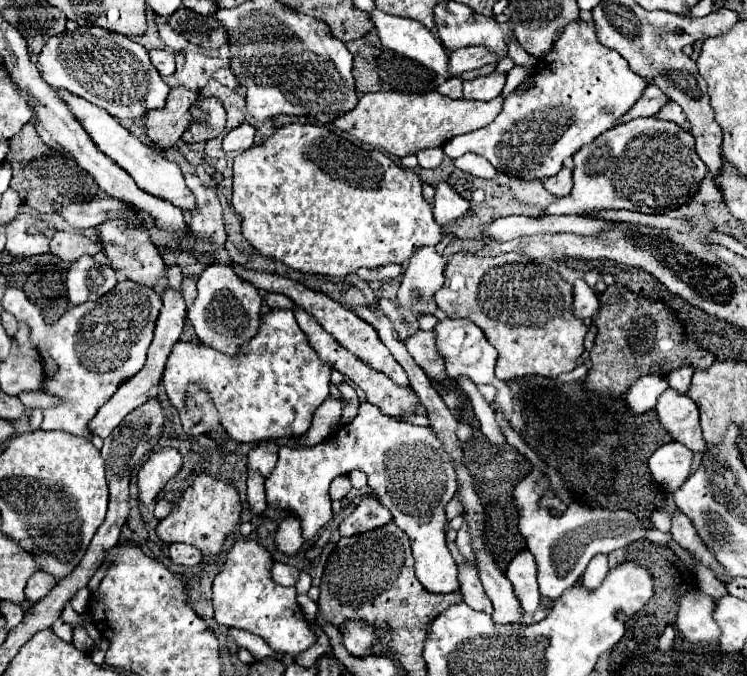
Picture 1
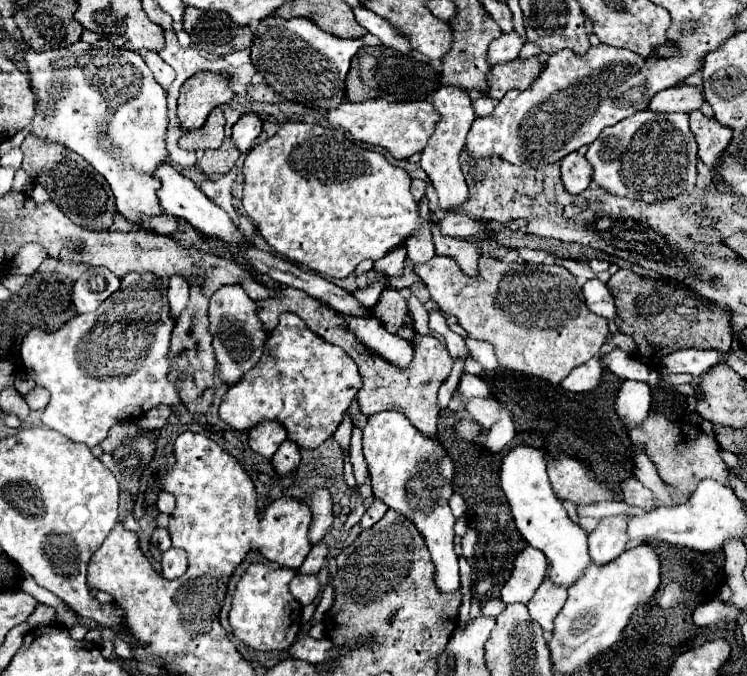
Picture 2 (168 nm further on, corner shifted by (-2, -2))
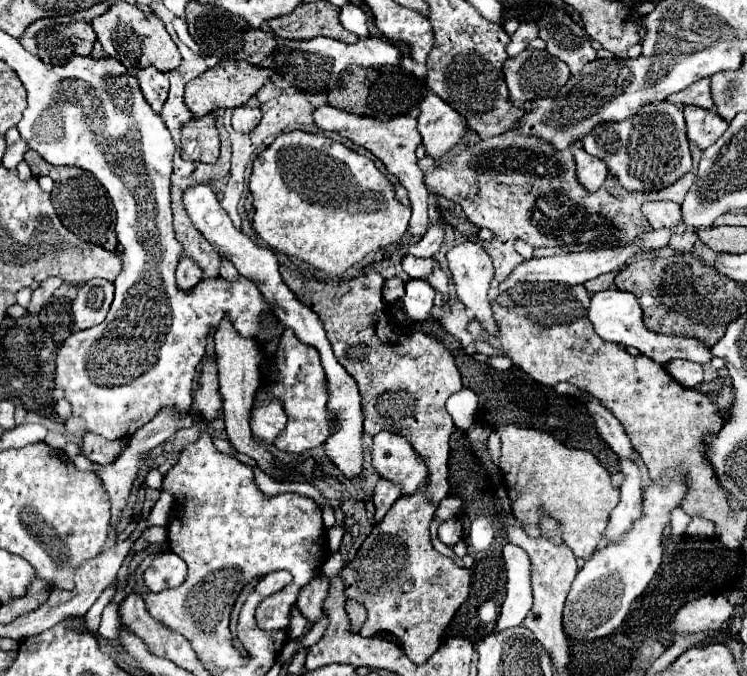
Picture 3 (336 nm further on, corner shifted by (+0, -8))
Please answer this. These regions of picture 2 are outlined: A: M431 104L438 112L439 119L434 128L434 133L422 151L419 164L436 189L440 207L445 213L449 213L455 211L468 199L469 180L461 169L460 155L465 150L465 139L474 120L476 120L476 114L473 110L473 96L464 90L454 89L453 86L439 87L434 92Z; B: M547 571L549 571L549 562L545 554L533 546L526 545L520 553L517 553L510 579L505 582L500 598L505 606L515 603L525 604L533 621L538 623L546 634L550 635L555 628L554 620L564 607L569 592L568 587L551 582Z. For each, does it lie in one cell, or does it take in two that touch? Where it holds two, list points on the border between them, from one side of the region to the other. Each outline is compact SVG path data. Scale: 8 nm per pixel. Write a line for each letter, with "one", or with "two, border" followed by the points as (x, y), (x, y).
A: one
B: two, border (547, 575), (534, 591), (527, 604)

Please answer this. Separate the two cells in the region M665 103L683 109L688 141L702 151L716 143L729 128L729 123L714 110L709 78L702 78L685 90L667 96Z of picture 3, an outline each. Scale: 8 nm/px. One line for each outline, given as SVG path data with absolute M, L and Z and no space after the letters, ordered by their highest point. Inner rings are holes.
M702 78L688 88L671 94L665 98L665 103L684 109L687 107L701 108L705 110L715 109L711 97L711 81L709 78Z
M687 107L683 109L683 114L689 143L702 151L716 143L716 140L729 128L729 123L713 109Z

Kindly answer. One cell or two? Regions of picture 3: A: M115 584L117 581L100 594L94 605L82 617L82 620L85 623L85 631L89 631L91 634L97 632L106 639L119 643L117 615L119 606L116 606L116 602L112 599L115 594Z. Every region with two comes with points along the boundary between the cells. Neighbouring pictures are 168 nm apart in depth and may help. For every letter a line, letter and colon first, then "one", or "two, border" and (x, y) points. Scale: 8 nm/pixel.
A: two, border (112, 600), (101, 611), (100, 623), (97, 628), (98, 632)

